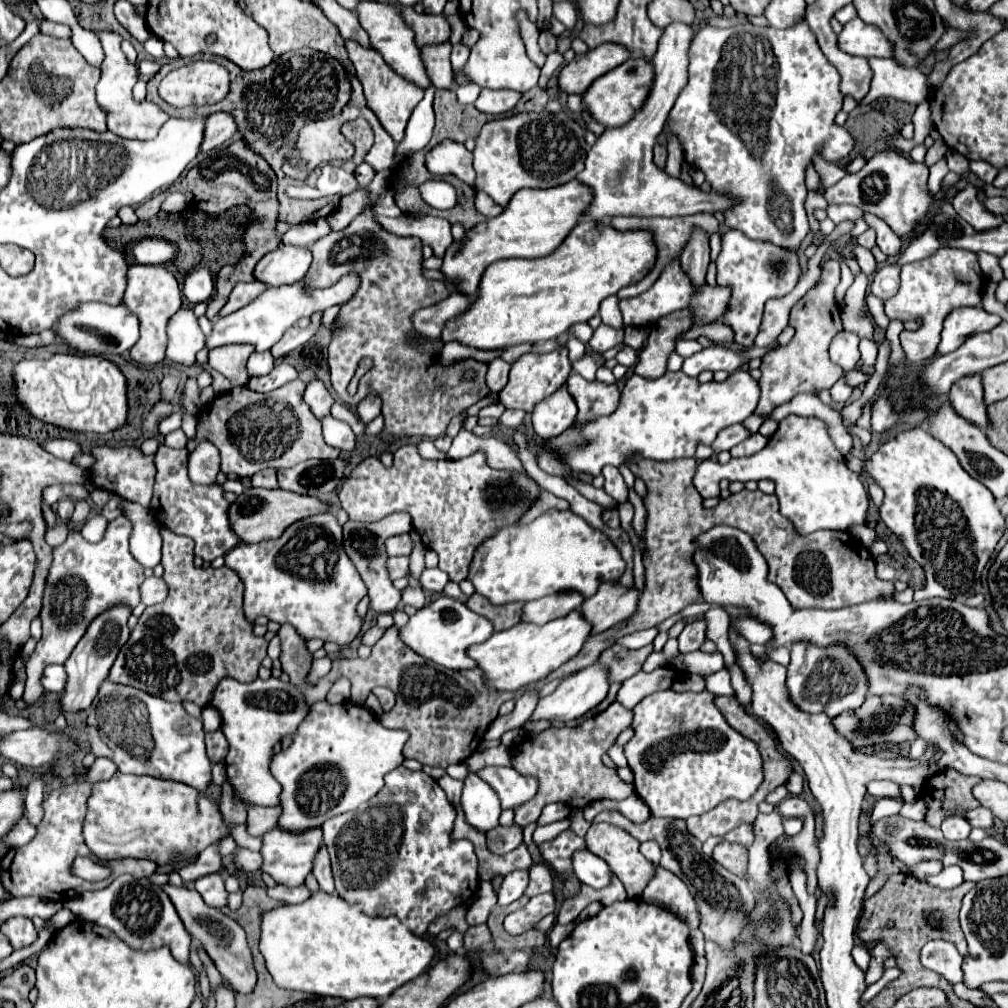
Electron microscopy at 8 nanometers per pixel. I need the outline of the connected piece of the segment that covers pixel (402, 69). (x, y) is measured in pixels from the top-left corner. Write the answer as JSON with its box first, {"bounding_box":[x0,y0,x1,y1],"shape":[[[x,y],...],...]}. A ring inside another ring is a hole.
{"bounding_box":[357,1,431,89],"shape":[[[363,1],[357,7],[357,15],[359,15],[361,27],[365,27],[365,31],[371,37],[373,49],[377,49],[383,55],[383,59],[393,67],[393,71],[397,71],[405,79],[413,81],[421,89],[427,89],[431,85],[431,81],[429,81],[429,77],[425,73],[425,65],[423,65],[423,59],[421,59],[421,49],[415,45],[413,31],[401,19],[397,5],[379,3],[379,1]]]}

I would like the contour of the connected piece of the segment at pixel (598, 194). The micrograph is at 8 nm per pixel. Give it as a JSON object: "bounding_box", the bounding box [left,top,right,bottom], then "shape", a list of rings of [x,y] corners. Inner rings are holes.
{"bounding_box":[577,23,733,223],"shape":[[[673,23],[665,29],[665,35],[659,41],[659,49],[657,55],[653,57],[653,69],[655,69],[655,77],[653,77],[653,87],[649,91],[649,99],[645,99],[645,107],[641,107],[639,115],[635,115],[635,121],[625,123],[621,127],[615,129],[607,129],[597,143],[591,147],[591,151],[585,157],[585,169],[577,175],[577,181],[581,181],[583,185],[587,185],[593,191],[593,199],[587,205],[587,209],[583,211],[583,215],[591,217],[591,221],[599,223],[603,221],[603,217],[615,217],[615,215],[635,215],[635,217],[681,217],[681,215],[695,215],[701,211],[709,211],[713,213],[717,211],[725,211],[727,207],[733,205],[731,199],[723,197],[723,195],[715,195],[711,193],[703,193],[697,187],[687,187],[685,183],[681,183],[675,177],[669,177],[665,171],[661,171],[655,163],[653,163],[653,147],[657,143],[657,135],[663,131],[663,125],[669,117],[669,111],[679,95],[679,91],[683,89],[683,85],[687,83],[687,65],[689,65],[689,45],[691,45],[691,37],[693,37],[693,27],[683,25],[683,23]]]}

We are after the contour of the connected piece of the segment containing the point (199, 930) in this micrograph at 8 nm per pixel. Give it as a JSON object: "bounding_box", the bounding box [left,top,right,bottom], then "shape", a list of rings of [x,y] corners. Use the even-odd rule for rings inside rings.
{"bounding_box":[161,885,257,993],"shape":[[[161,885],[171,903],[175,905],[185,929],[203,943],[205,951],[209,953],[209,957],[213,959],[215,967],[219,969],[219,973],[223,975],[225,981],[229,981],[233,985],[235,991],[239,993],[251,993],[255,983],[257,983],[257,973],[253,967],[253,959],[251,959],[251,951],[247,947],[247,939],[245,939],[245,931],[239,927],[237,921],[233,921],[231,917],[223,915],[219,909],[213,909],[209,905],[203,903],[201,895],[197,895],[195,889],[191,887],[173,887],[173,885]]]}

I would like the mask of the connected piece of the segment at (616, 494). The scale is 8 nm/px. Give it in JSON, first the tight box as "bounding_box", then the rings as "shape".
{"bounding_box":[603,465,627,503],"shape":[[[609,465],[603,469],[603,477],[605,477],[605,485],[603,485],[605,493],[611,495],[617,503],[625,503],[627,501],[627,485],[625,485],[619,469]]]}

